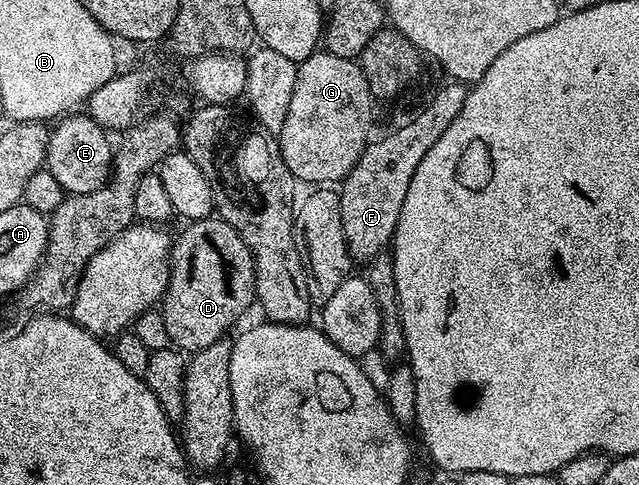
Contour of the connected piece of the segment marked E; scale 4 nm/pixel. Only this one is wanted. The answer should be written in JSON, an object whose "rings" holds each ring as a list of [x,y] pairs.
{"rings":[[[76,112],[61,117],[51,129],[46,150],[46,170],[54,174],[54,178],[69,195],[86,194],[98,191],[111,176],[113,170],[113,143],[109,142],[107,131],[88,114]]]}

